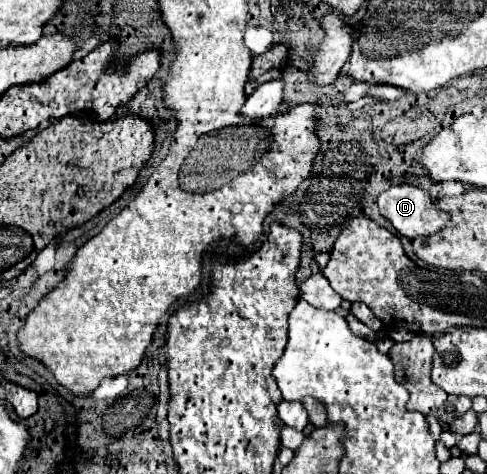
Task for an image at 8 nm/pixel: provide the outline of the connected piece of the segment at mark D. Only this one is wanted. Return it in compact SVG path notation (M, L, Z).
M395 185L389 187L387 191L383 191L377 197L377 205L379 205L379 213L407 239L415 239L415 237L429 237L433 233L437 233L441 227L445 227L447 223L447 213L443 213L433 199L429 197L427 191L413 187L413 185Z

